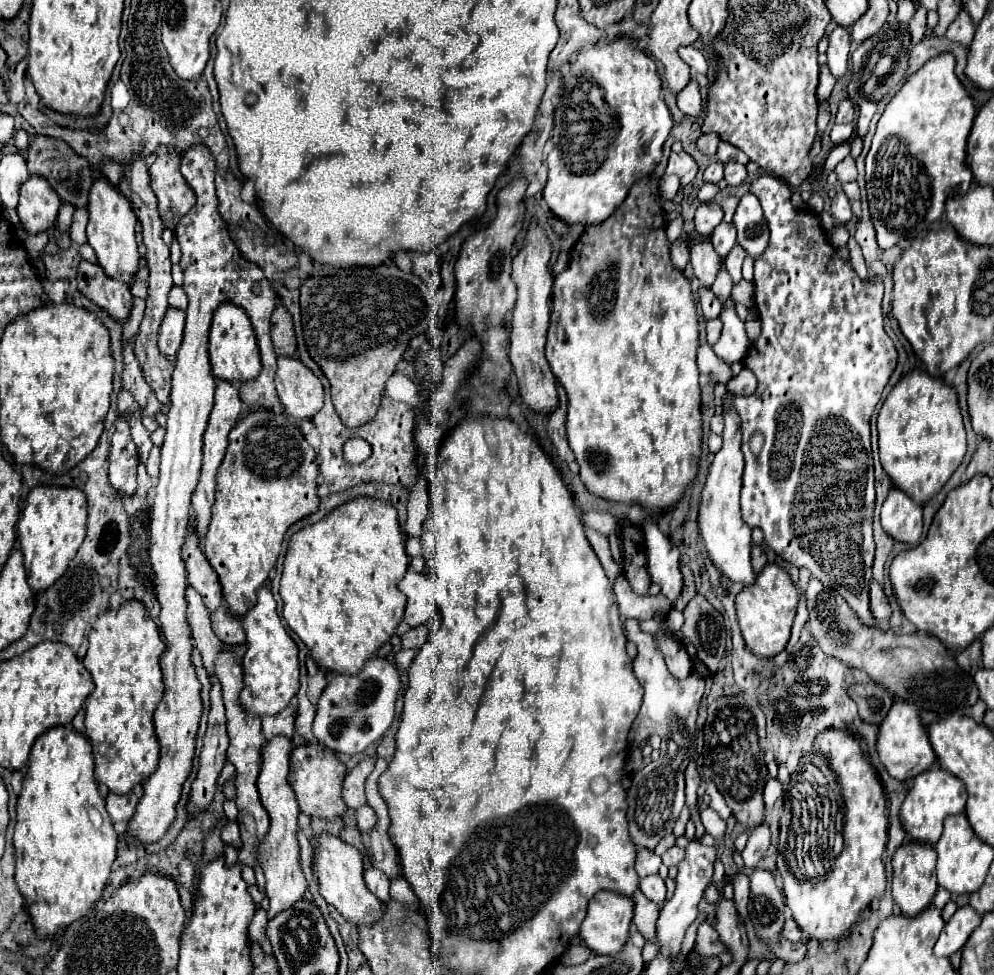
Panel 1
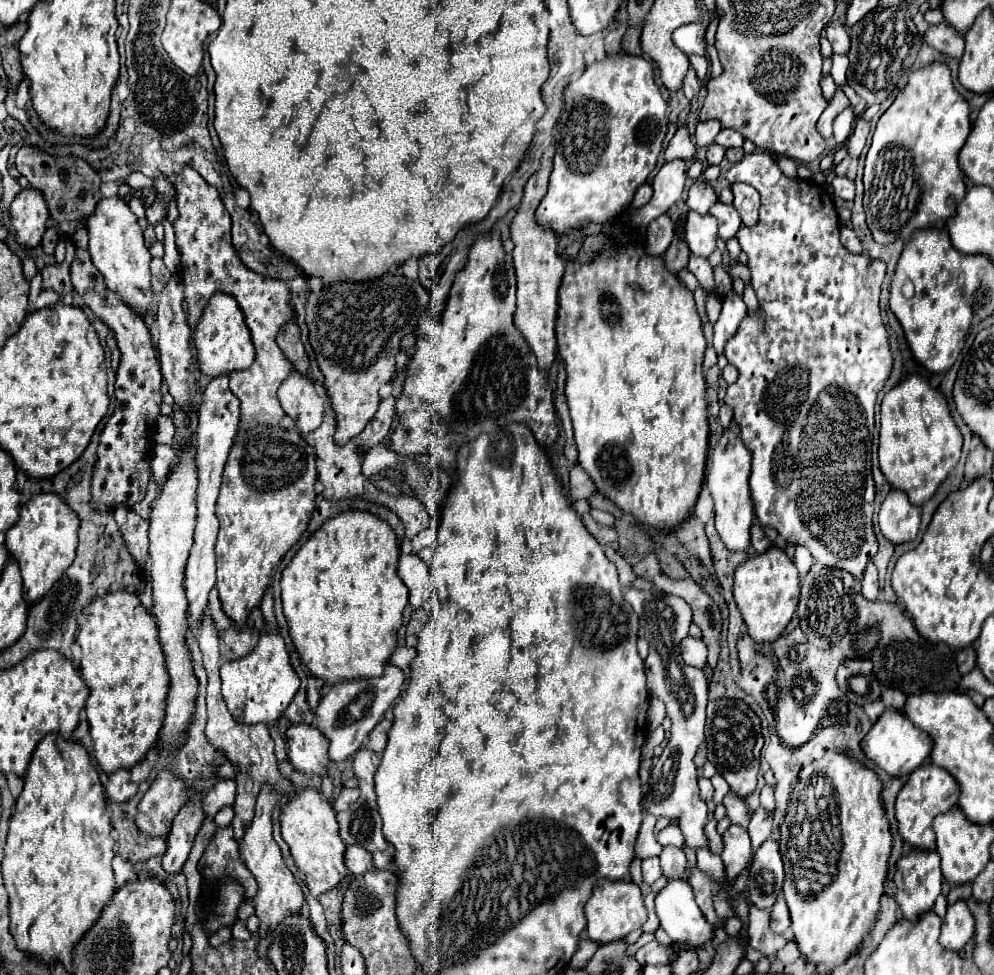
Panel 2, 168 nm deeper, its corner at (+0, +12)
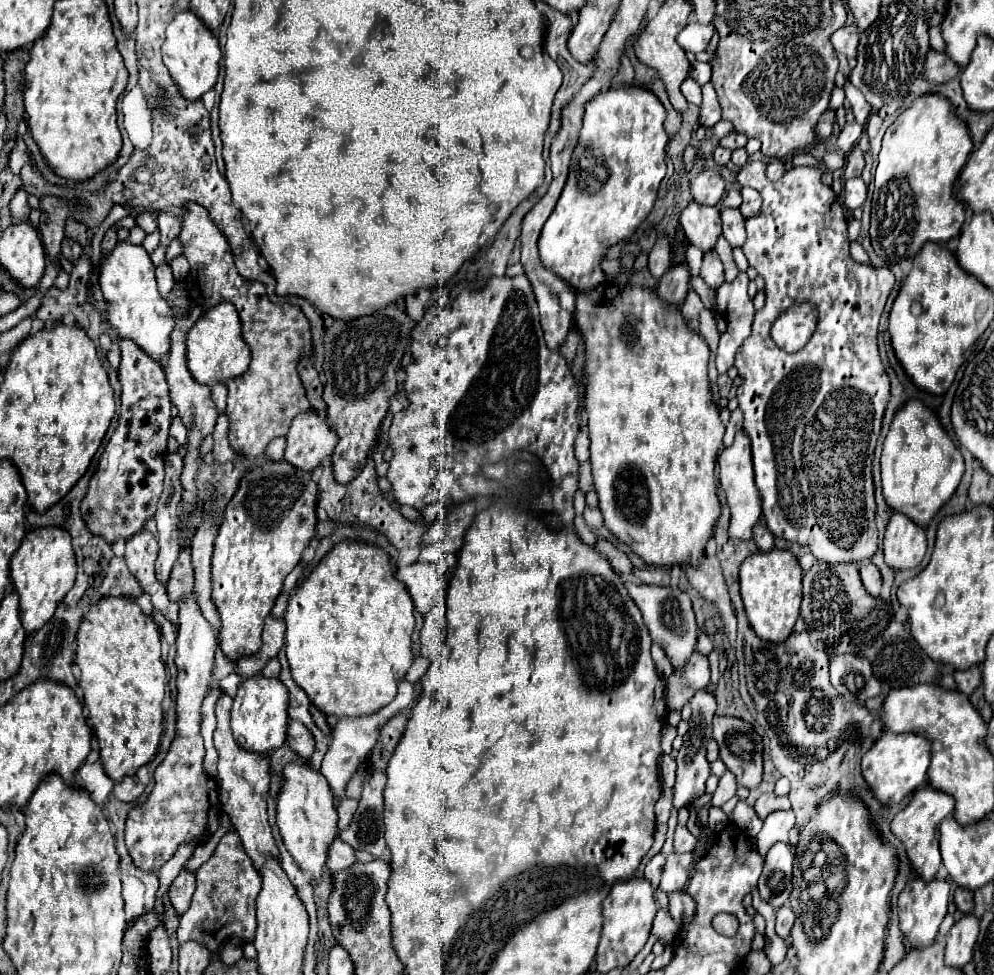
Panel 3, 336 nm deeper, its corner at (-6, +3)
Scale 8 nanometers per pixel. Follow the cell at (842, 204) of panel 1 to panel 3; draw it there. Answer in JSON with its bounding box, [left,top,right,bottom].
[845,178,867,210]

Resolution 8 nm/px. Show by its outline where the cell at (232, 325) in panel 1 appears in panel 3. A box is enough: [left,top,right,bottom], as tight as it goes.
[187,302,249,384]

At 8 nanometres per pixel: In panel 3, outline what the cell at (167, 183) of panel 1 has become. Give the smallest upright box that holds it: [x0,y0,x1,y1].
[136,211,157,234]

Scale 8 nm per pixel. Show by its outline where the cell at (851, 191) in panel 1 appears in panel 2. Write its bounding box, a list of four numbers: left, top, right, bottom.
[835,155,857,179]

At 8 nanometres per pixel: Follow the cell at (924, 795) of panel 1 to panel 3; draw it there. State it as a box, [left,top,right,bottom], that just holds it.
[891,786,955,880]

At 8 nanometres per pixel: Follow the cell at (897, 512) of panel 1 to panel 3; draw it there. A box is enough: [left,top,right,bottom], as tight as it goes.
[883,512,927,570]

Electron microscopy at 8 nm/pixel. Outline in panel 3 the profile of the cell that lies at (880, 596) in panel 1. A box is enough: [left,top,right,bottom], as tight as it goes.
[859,562,881,596]

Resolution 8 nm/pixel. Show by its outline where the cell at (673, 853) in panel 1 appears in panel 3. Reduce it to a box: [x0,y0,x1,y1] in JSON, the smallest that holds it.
[659,852,695,894]

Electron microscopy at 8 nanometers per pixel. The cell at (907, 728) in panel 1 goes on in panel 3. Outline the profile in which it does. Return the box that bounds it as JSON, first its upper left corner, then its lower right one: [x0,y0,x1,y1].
[861,732,931,804]

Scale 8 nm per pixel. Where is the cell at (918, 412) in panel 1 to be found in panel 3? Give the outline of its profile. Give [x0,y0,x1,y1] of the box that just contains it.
[881,400,965,528]

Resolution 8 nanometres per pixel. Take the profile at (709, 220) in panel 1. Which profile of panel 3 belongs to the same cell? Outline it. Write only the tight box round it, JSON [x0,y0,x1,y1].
[691,170,725,206]

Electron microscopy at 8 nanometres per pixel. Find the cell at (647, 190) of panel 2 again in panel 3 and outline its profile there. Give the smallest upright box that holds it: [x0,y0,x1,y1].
[649,238,671,280]

